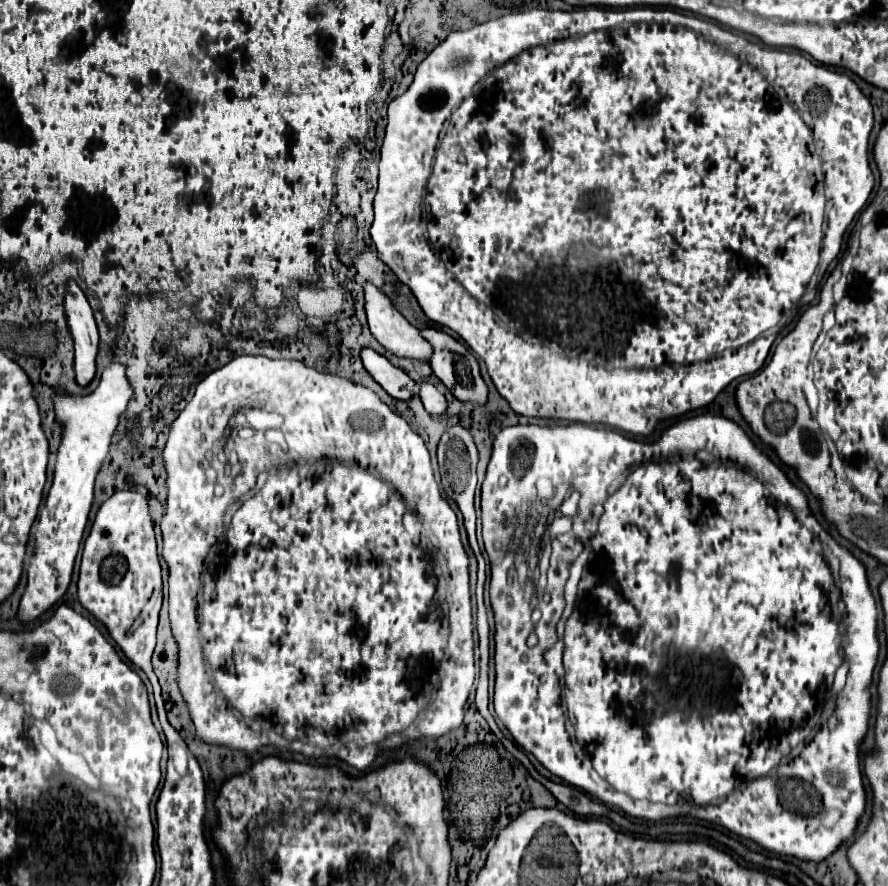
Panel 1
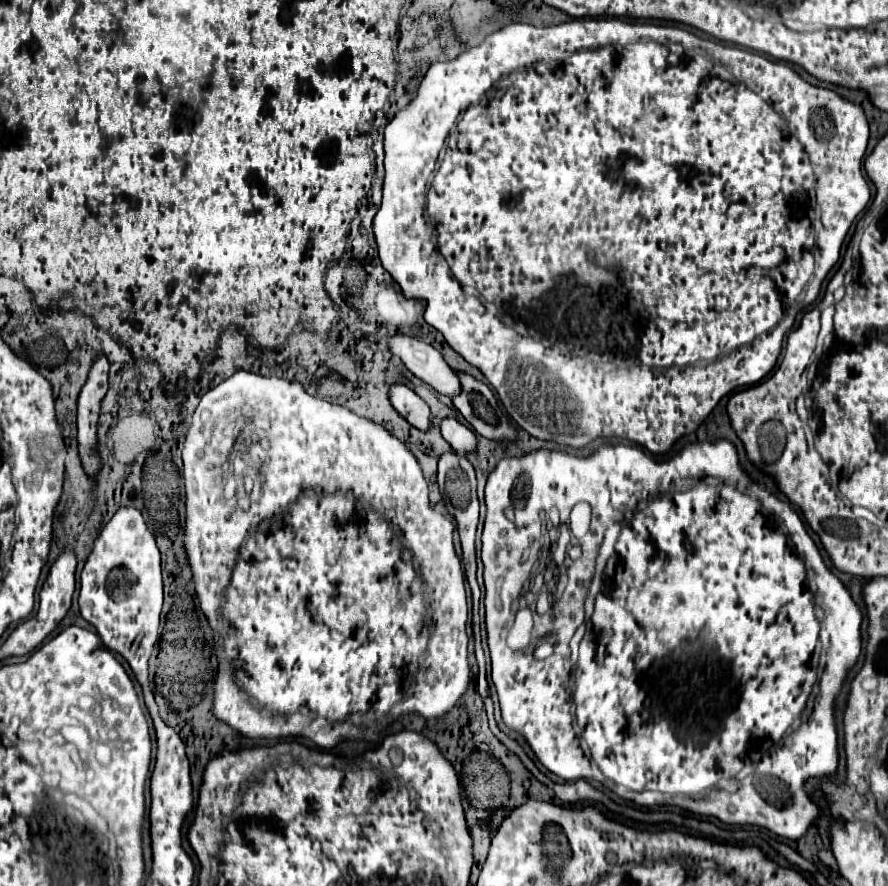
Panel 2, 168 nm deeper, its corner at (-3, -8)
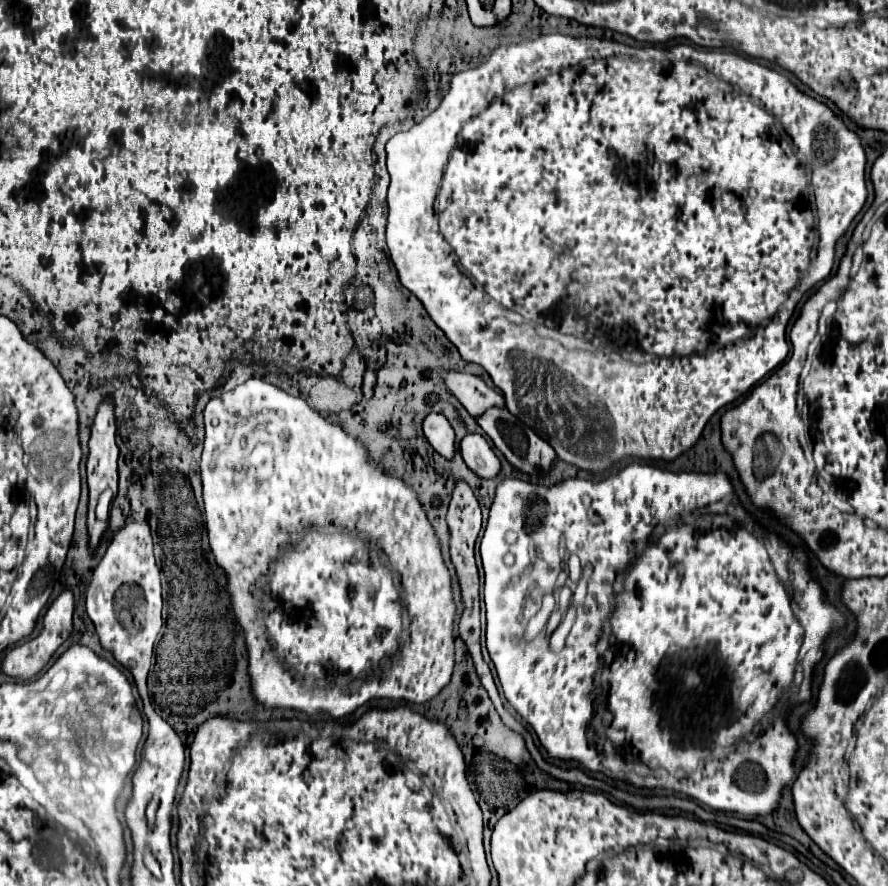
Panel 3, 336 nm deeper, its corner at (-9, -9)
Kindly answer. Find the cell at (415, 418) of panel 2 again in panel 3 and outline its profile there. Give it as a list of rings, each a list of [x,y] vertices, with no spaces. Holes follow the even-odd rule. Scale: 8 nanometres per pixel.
[[[427,414],[423,420],[423,432],[429,444],[447,460],[455,454],[455,432],[449,424],[449,420],[441,414]]]

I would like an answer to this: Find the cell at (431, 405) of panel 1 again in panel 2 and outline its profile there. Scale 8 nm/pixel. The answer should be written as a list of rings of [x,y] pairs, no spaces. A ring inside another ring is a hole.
[[[443,419],[441,433],[445,441],[453,447],[453,451],[461,451],[461,453],[477,451],[477,435],[469,427],[461,425],[457,419]]]

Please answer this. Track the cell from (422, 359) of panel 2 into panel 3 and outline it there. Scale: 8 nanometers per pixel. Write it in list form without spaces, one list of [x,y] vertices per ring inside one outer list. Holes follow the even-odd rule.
[[[429,370],[431,374],[441,374],[447,390],[457,396],[457,400],[467,408],[471,416],[485,412],[491,406],[503,406],[505,400],[499,392],[489,388],[479,376],[453,372],[453,370]]]

